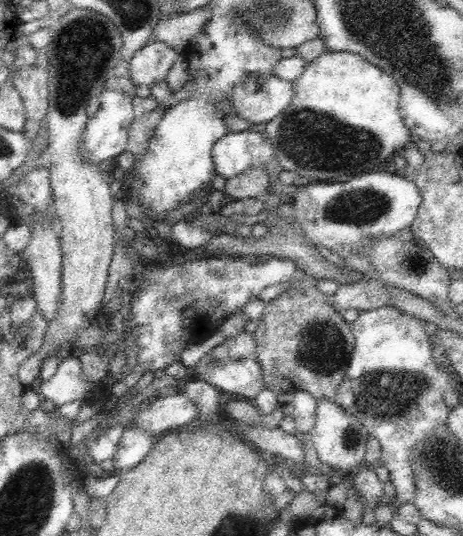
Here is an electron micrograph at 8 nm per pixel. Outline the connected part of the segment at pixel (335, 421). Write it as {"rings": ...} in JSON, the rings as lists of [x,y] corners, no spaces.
{"rings":[[[323,398],[318,401],[316,421],[308,436],[313,441],[323,469],[328,472],[342,470],[346,473],[353,473],[365,463],[364,456],[370,432],[355,415],[345,412],[333,400]]]}

